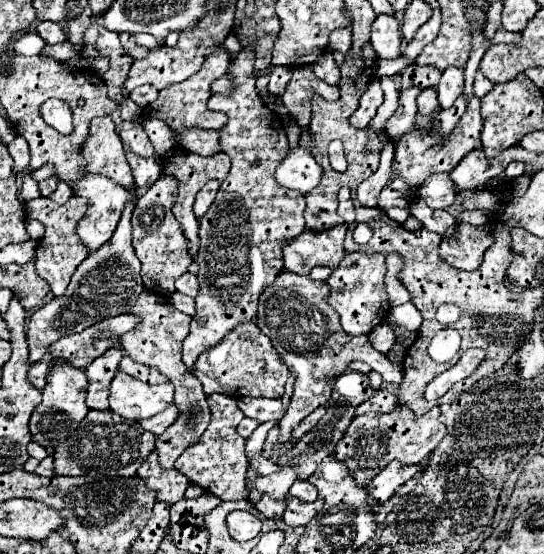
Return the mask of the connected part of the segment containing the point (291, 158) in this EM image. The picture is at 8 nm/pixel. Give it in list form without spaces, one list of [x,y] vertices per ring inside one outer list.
[[[300,148],[290,150],[284,162],[280,164],[280,168],[276,170],[276,180],[284,188],[292,188],[298,192],[316,188],[320,178],[322,178],[322,168],[314,160],[314,156],[310,156],[308,152]]]

